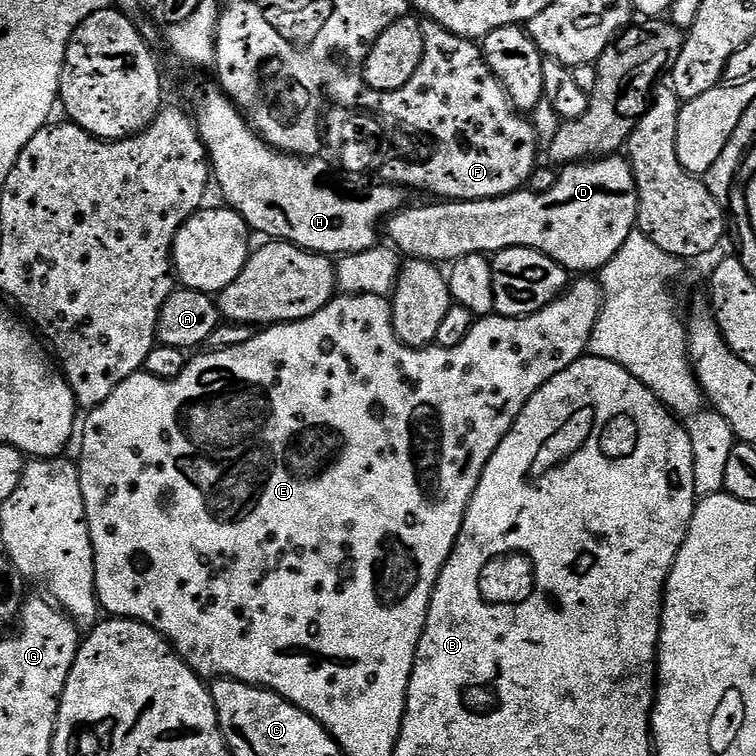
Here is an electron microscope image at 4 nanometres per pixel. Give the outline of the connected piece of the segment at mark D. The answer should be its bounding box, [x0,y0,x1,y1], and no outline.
[386,154,636,274]

